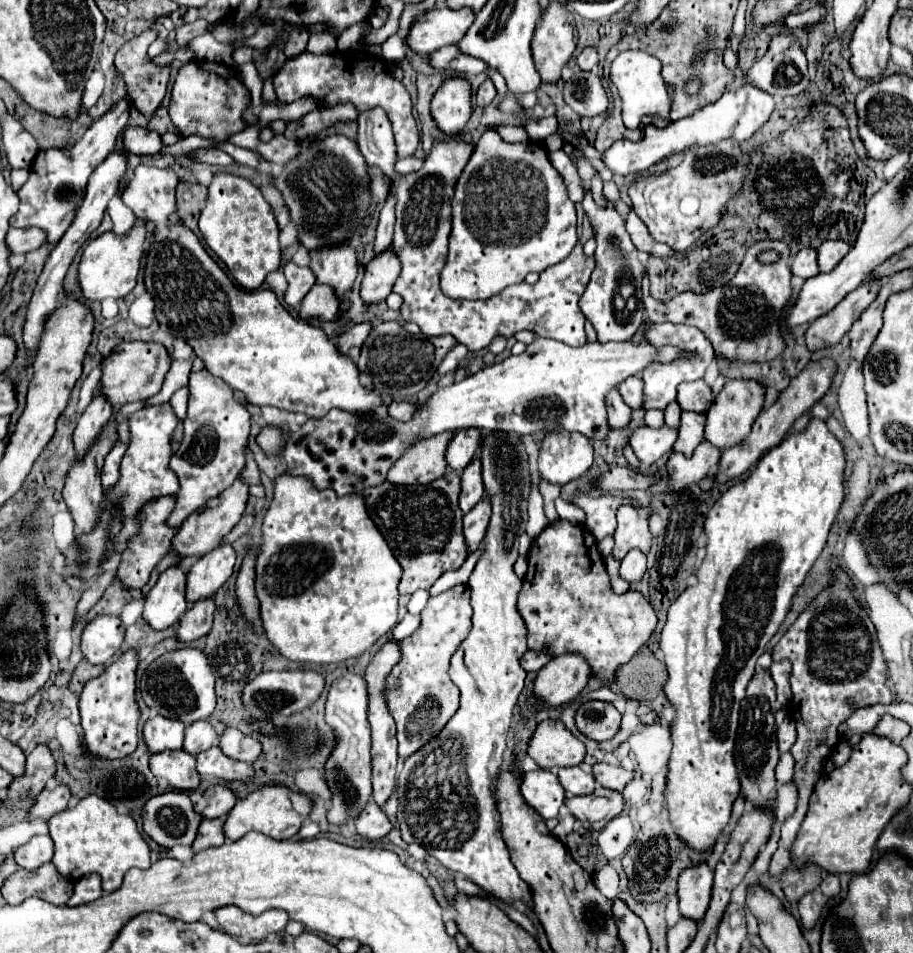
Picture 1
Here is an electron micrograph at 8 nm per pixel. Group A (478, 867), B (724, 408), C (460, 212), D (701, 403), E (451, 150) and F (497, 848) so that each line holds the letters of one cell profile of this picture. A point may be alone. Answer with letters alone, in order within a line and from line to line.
A F
B
C
D
E

